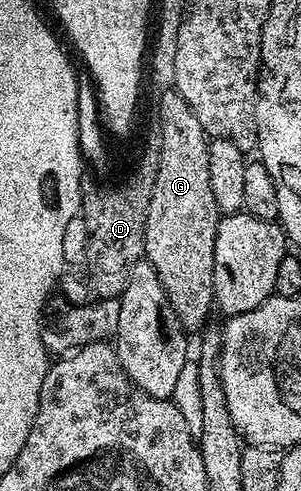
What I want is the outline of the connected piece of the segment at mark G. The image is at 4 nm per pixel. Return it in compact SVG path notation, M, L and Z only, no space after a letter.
M174 88L167 90L159 97L159 144L160 170L157 171L156 183L153 184L152 197L148 201L147 218L144 220L145 260L155 269L160 280L163 293L170 303L180 325L184 330L202 330L207 316L213 313L215 288L213 287L213 251L217 239L217 227L221 214L213 199L213 191L209 188L209 151L207 132L201 127L197 115L185 103L180 93Z

